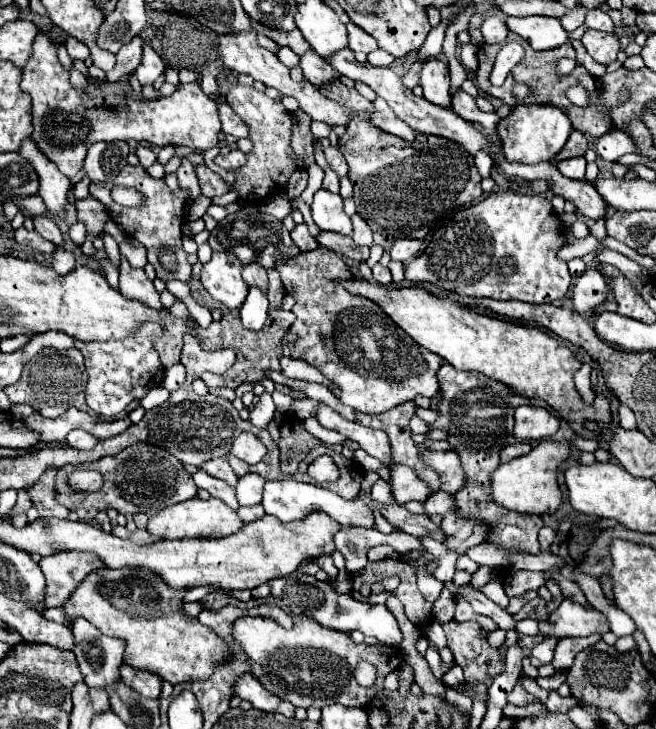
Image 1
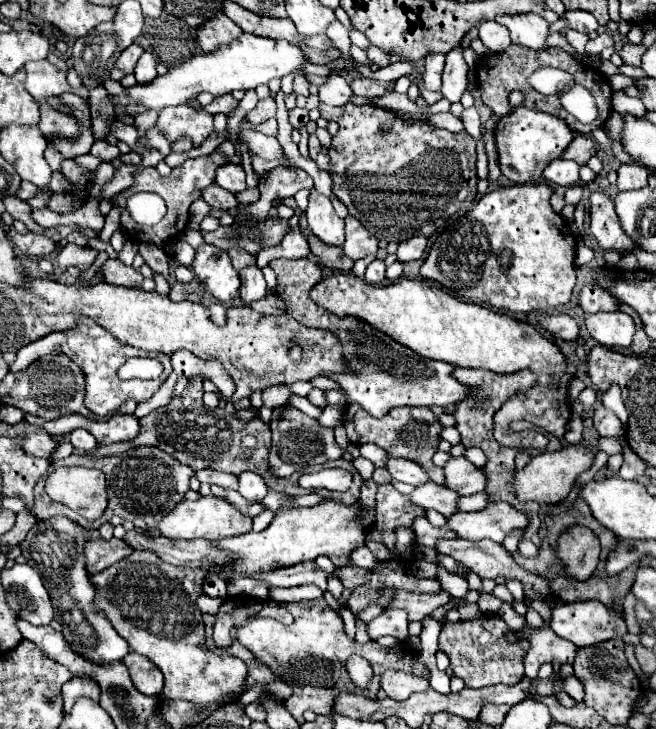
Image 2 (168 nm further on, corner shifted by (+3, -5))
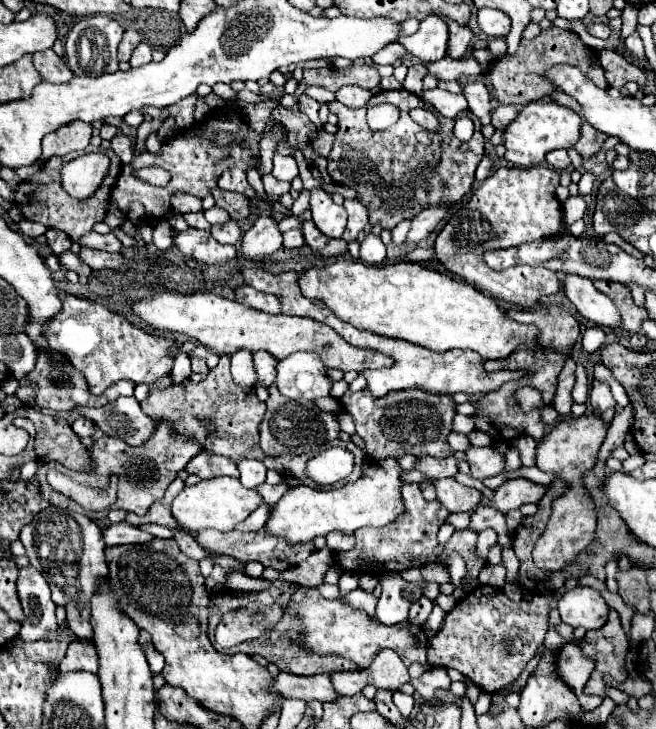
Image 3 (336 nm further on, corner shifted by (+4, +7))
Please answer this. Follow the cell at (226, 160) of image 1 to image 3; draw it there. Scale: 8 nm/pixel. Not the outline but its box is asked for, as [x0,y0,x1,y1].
[217,168,255,198]

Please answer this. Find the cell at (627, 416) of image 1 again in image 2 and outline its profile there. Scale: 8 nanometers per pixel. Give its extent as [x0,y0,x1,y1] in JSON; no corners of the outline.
[602,386,628,424]

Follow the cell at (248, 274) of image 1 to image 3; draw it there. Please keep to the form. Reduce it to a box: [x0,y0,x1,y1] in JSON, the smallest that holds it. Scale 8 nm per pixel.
[211,220,241,244]

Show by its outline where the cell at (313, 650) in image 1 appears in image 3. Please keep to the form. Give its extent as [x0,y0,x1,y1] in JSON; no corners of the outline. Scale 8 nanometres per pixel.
[291,588,429,668]

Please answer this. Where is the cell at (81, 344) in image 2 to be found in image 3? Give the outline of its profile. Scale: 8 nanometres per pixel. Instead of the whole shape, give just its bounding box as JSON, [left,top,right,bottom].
[45,292,179,396]

